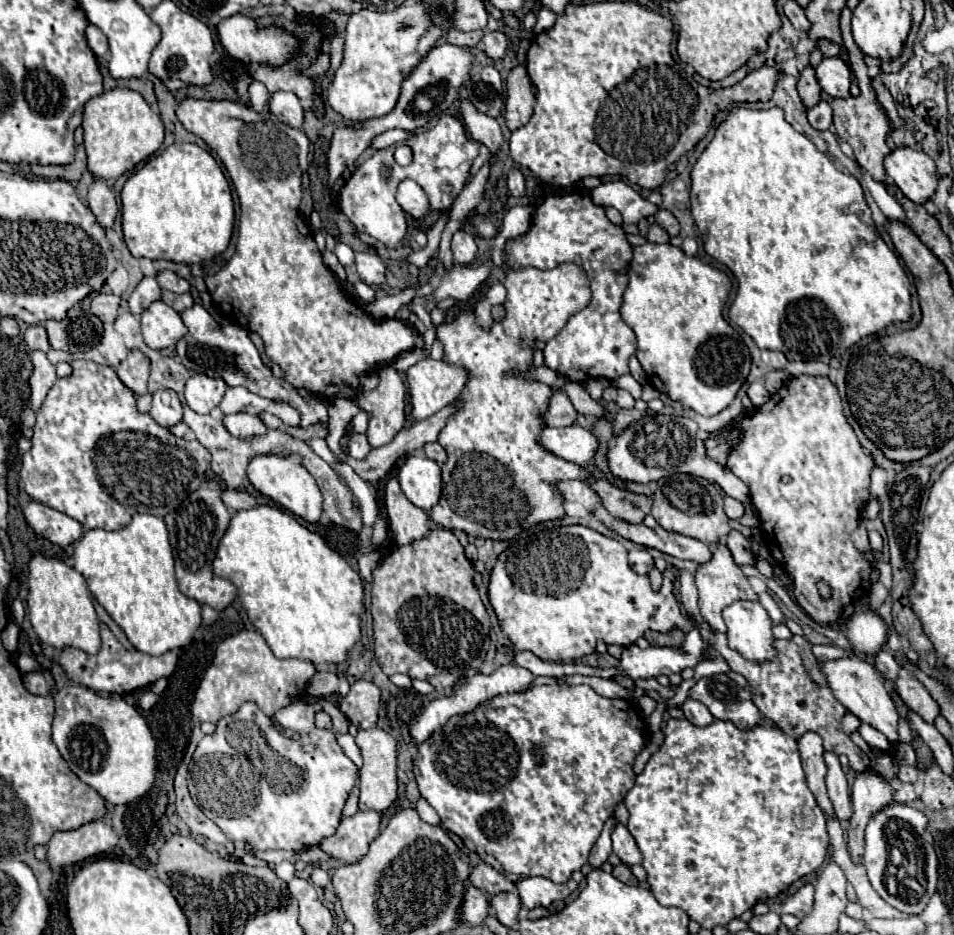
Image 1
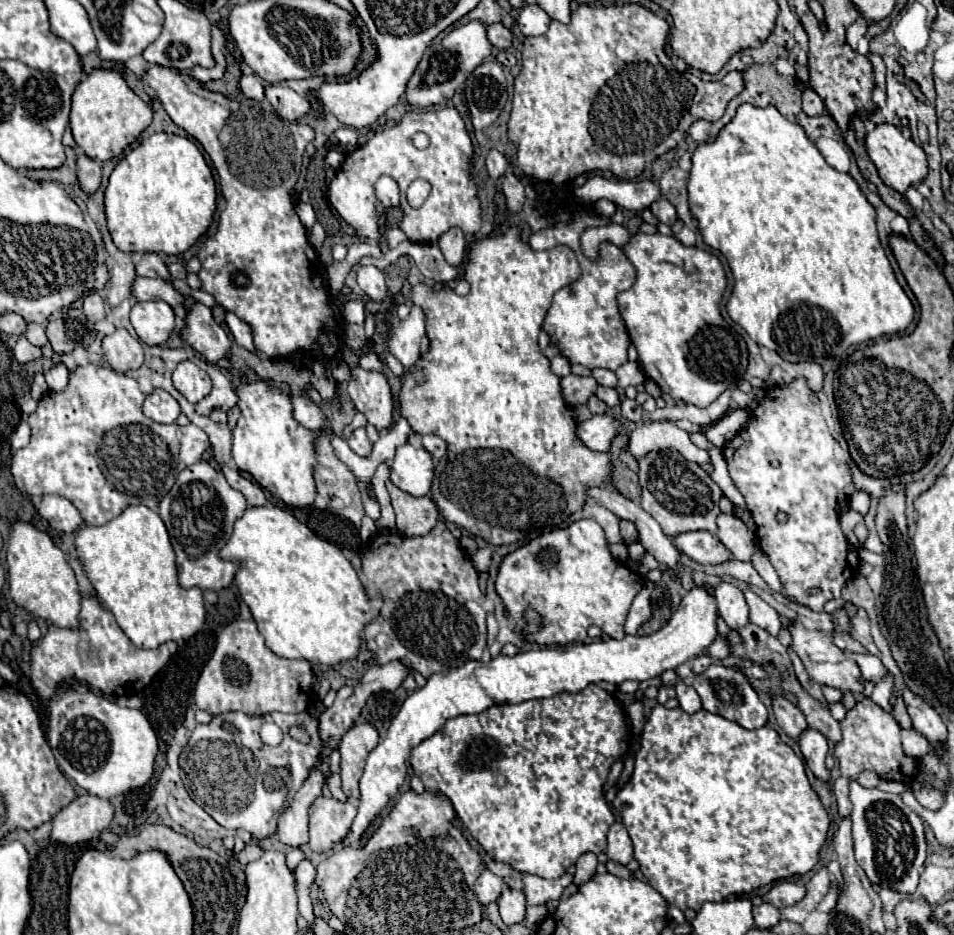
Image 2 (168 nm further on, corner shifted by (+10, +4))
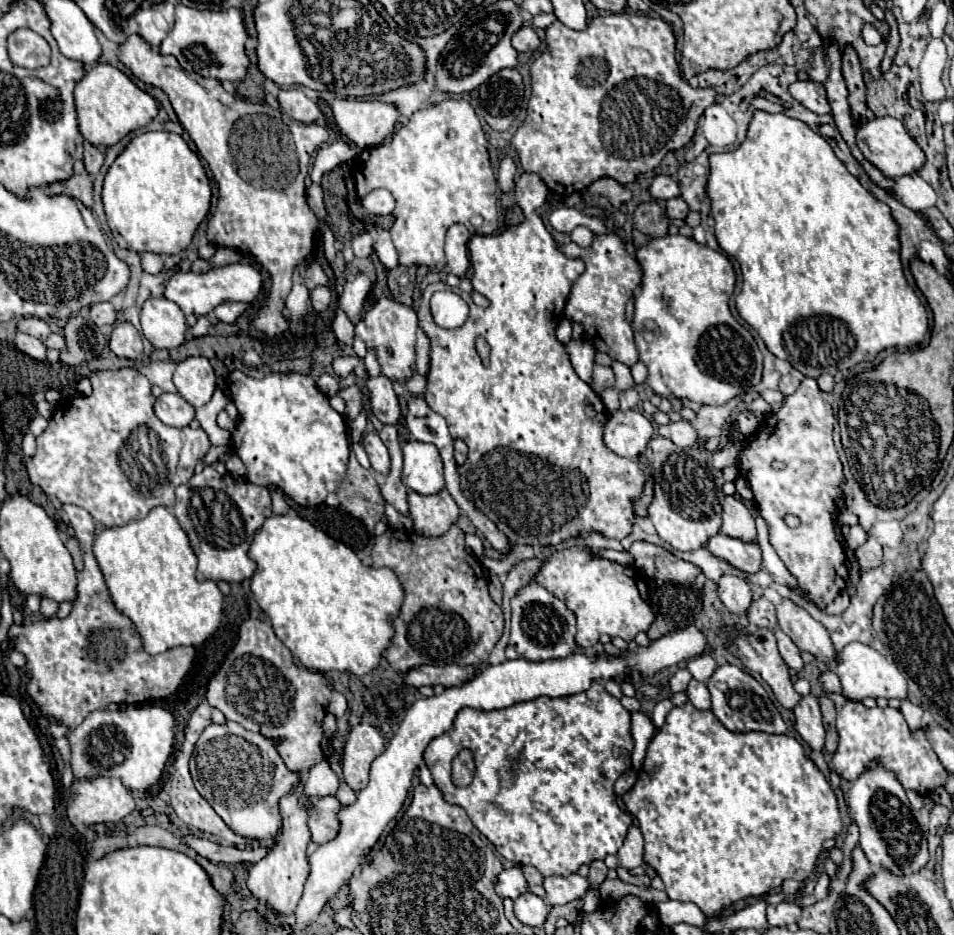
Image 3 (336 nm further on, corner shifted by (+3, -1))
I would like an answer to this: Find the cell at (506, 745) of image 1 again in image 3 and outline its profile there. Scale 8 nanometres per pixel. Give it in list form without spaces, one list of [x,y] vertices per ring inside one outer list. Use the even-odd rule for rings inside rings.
[[[598,681],[578,695],[534,699],[530,703],[518,703],[518,707],[508,707],[506,711],[462,709],[456,715],[452,729],[426,747],[424,763],[446,801],[464,807],[474,827],[504,859],[534,865],[542,877],[568,877],[576,873],[580,865],[590,865],[594,859],[616,855],[626,837],[632,819],[618,805],[614,783],[632,767],[632,747],[630,713],[616,697],[606,693],[604,685]],[[462,749],[472,751],[476,771],[468,787],[454,787],[450,781],[450,765]]]

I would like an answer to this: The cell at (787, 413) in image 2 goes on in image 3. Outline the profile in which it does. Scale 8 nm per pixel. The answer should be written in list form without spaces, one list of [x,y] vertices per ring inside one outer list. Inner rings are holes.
[[[804,379],[796,393],[784,399],[784,405],[770,413],[764,427],[746,443],[740,455],[740,473],[748,481],[754,501],[758,505],[758,513],[770,527],[770,543],[790,575],[798,581],[802,595],[816,605],[818,609],[826,609],[836,595],[846,589],[848,581],[848,567],[846,567],[846,553],[844,545],[836,533],[836,501],[840,497],[840,485],[846,481],[842,473],[842,463],[838,459],[834,441],[832,441],[832,427],[834,427],[834,411],[832,411],[832,393],[822,393],[816,385],[816,379]],[[794,513],[800,517],[798,529],[788,529],[784,523],[784,515]]]

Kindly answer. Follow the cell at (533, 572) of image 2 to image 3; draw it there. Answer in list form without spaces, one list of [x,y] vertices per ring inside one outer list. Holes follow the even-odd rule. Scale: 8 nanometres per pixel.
[[[576,545],[556,551],[542,563],[534,581],[564,601],[566,607],[576,615],[576,643],[582,649],[596,645],[602,633],[622,637],[626,643],[630,643],[638,631],[646,631],[654,621],[654,613],[648,605],[648,591],[644,589],[636,569],[612,563],[590,547]]]

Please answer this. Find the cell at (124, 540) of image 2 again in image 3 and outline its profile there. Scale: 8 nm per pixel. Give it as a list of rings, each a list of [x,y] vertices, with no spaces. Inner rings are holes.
[[[156,507],[144,519],[130,521],[122,527],[102,529],[94,541],[94,557],[106,579],[114,607],[136,625],[146,653],[158,655],[178,645],[196,647],[216,631],[222,619],[224,597],[214,581],[196,581],[196,555],[190,551],[190,541],[170,509]]]

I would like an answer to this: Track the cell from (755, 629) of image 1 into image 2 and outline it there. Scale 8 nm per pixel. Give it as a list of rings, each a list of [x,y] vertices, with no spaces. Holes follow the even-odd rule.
[[[719,582],[715,586],[715,602],[719,616],[735,630],[749,624],[749,608],[743,592],[731,582]]]

